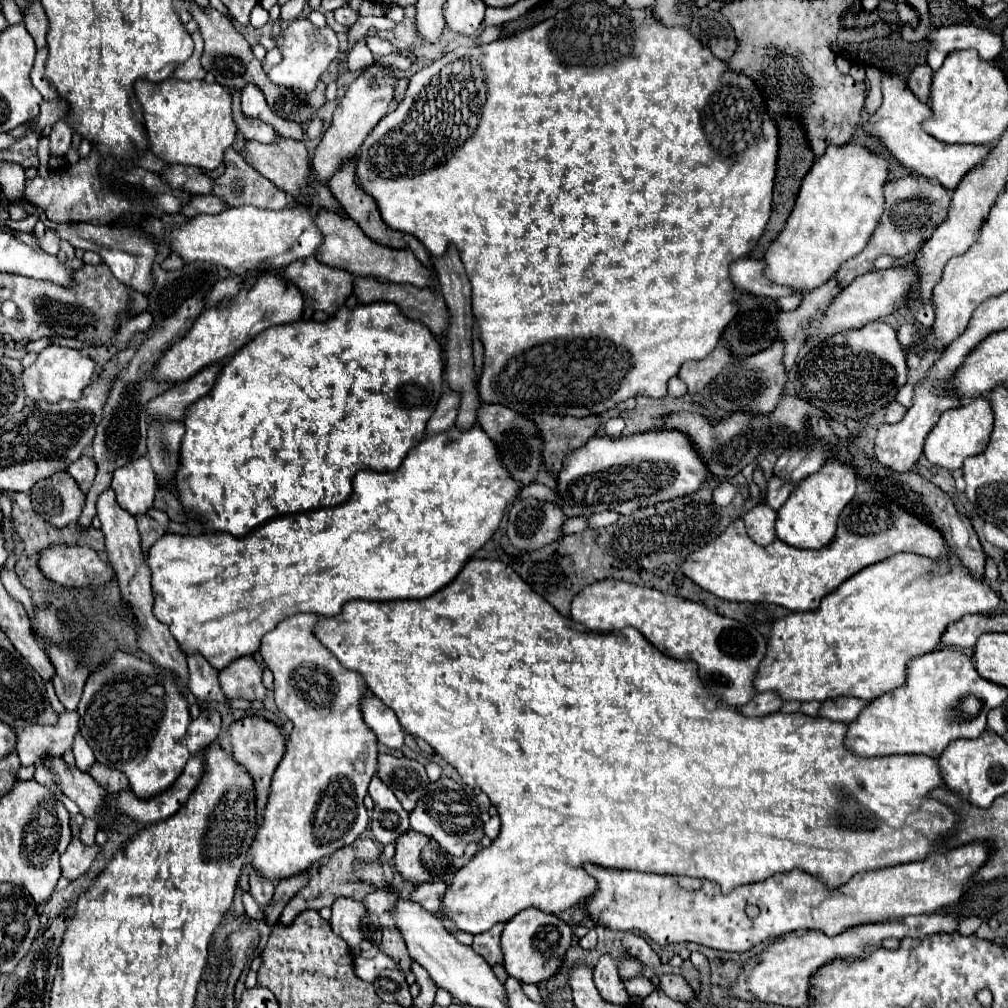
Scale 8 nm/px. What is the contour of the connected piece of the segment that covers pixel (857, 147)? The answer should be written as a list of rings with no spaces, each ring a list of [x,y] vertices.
[[[850,141],[842,147],[830,145],[822,157],[818,157],[802,181],[796,205],[776,241],[766,251],[766,277],[778,285],[790,285],[802,293],[812,291],[814,287],[826,283],[838,267],[850,257],[858,255],[874,231],[882,211],[884,211],[884,193],[882,187],[888,181],[888,161],[880,151],[872,151],[858,141]]]

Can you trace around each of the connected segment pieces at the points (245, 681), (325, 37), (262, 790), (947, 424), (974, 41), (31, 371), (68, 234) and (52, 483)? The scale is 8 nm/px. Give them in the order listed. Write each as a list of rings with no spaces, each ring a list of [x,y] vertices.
[[[242,655],[242,659],[234,659],[226,671],[218,673],[220,687],[226,697],[234,699],[264,699],[266,689],[262,685],[262,669],[260,665],[248,655]]]
[[[294,19],[276,39],[276,45],[282,53],[282,61],[268,71],[268,77],[282,87],[298,87],[302,91],[312,91],[320,81],[320,75],[328,69],[328,65],[338,55],[338,37],[326,27],[316,27],[308,19]]]
[[[246,715],[244,719],[238,719],[234,723],[230,723],[230,743],[232,743],[232,753],[234,759],[244,765],[248,769],[248,773],[252,775],[254,783],[256,783],[256,811],[258,811],[258,819],[262,817],[266,799],[268,799],[268,791],[270,791],[270,779],[284,755],[284,735],[282,729],[278,725],[274,725],[272,721],[258,717],[258,715]]]
[[[978,397],[966,405],[948,409],[946,413],[942,413],[940,421],[934,425],[934,429],[926,437],[924,455],[932,465],[938,465],[950,471],[960,469],[966,457],[978,455],[986,449],[990,433],[992,433],[992,425],[994,425],[994,411],[988,397]]]
[[[948,25],[938,27],[930,33],[932,47],[928,51],[928,65],[938,71],[944,63],[944,57],[958,49],[976,49],[980,59],[992,61],[1000,55],[1004,43],[1002,35],[984,27],[974,25]]]
[[[50,345],[46,347],[36,363],[28,369],[24,369],[22,379],[24,379],[24,389],[26,395],[34,401],[46,399],[48,403],[56,403],[60,399],[78,399],[84,391],[84,387],[90,385],[92,375],[94,375],[94,359],[84,355],[78,349],[70,349],[70,347],[60,347],[60,345]]]
[[[60,223],[58,225],[58,237],[62,241],[68,241],[76,249],[98,253],[120,283],[146,295],[152,291],[152,285],[154,285],[152,265],[156,257],[156,247],[154,243],[150,243],[150,239],[142,239],[142,235],[134,235],[134,231],[136,227],[130,227],[130,225],[124,225],[124,227],[90,225],[90,223]]]
[[[60,471],[50,479],[42,479],[32,487],[32,505],[54,527],[66,527],[78,521],[86,495],[70,473]]]

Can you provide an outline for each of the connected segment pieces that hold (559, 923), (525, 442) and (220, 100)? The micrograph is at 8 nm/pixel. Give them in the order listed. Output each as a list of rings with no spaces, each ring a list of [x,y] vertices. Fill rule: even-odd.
[[[524,909],[516,917],[506,921],[500,937],[504,967],[508,975],[520,979],[522,983],[534,983],[534,985],[558,973],[570,945],[572,945],[572,929],[556,915],[548,915],[538,909]]]
[[[482,401],[482,411],[478,411],[478,421],[482,429],[490,435],[490,439],[496,443],[504,467],[512,473],[516,481],[520,481],[524,487],[534,481],[540,469],[540,451],[542,451],[542,441],[540,437],[534,435],[534,425],[518,415],[516,411],[510,411],[508,407],[502,407],[500,403],[484,403]]]
[[[168,77],[160,83],[138,79],[134,89],[144,109],[146,131],[154,155],[162,157],[170,165],[196,165],[206,171],[214,171],[222,163],[224,151],[232,147],[236,139],[232,97],[226,87],[220,83],[208,83],[204,79],[178,81]]]

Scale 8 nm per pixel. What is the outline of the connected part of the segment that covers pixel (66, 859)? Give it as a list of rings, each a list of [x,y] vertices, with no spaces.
[[[72,839],[66,853],[62,853],[62,857],[60,857],[62,877],[74,881],[80,875],[84,875],[88,871],[88,867],[92,865],[98,851],[100,851],[100,847],[86,847],[80,839]]]

